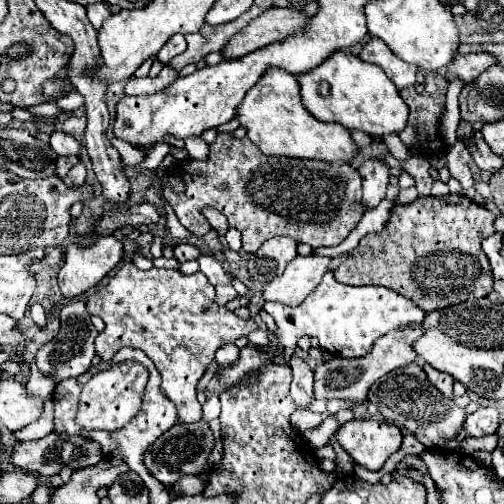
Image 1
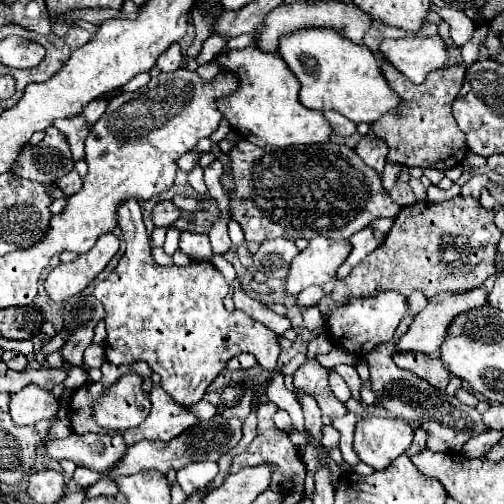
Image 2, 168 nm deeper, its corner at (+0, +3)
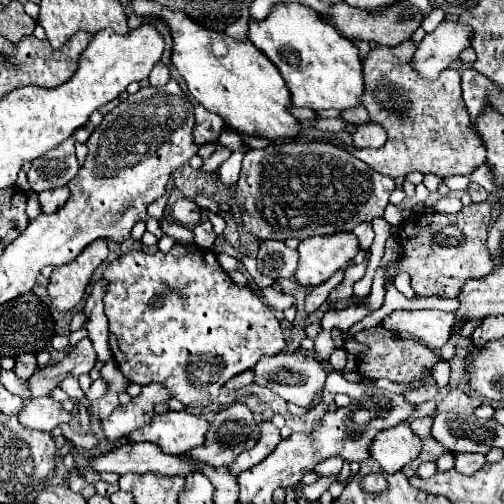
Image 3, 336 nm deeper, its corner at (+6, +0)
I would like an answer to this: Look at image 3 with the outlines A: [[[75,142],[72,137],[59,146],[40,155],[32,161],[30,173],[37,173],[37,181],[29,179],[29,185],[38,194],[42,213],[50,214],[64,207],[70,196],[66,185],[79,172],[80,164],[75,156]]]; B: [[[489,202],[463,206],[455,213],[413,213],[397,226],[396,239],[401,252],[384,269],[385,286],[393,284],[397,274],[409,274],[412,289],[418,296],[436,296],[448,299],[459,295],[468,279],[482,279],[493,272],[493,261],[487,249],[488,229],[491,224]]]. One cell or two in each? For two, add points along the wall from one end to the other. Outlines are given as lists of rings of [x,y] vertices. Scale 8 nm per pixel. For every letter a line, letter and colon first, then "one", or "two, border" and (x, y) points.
A: two, border (65, 186), (45, 189), (38, 194)
B: one

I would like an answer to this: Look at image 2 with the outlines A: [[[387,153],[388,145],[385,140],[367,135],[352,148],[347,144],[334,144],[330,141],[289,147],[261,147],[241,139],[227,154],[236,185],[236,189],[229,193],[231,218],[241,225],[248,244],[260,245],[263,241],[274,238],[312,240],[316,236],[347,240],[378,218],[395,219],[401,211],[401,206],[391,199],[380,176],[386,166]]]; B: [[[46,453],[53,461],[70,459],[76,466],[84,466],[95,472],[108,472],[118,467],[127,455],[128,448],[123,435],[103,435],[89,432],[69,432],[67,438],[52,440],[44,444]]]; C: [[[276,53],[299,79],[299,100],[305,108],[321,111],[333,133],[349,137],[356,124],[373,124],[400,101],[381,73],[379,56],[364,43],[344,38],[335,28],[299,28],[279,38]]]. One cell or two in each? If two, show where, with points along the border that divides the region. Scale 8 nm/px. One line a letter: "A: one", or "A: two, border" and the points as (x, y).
A: two, border (354, 147), (354, 151), (379, 174)
B: one
C: two, border (322, 112), (325, 109), (338, 111), (355, 124)

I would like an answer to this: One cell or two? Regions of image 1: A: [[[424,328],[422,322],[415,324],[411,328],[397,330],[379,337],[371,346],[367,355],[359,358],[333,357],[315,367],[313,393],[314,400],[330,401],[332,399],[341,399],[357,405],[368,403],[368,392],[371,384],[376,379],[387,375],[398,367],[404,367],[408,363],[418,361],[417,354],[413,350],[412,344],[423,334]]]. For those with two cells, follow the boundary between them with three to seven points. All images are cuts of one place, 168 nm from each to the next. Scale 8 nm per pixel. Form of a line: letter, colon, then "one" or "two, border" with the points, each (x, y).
A: one

